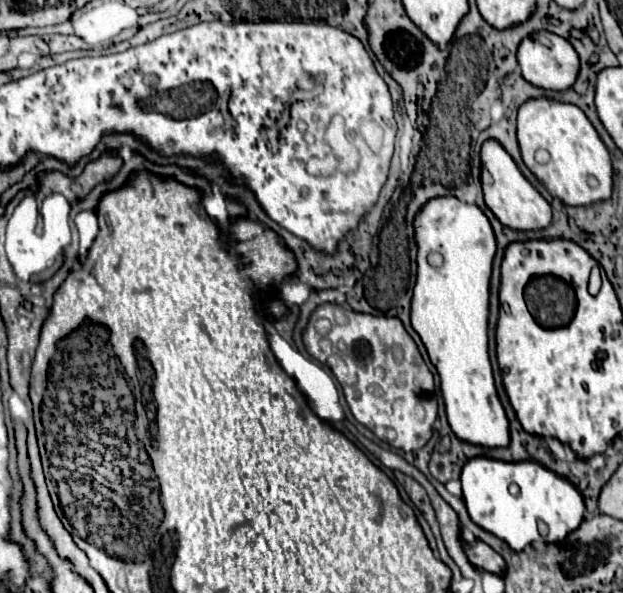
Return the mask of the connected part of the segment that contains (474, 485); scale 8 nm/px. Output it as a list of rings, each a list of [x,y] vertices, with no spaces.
[[[473,457],[461,471],[463,501],[471,519],[505,541],[513,551],[523,551],[531,541],[555,543],[579,527],[585,513],[579,489],[541,463],[507,463],[489,457]]]

